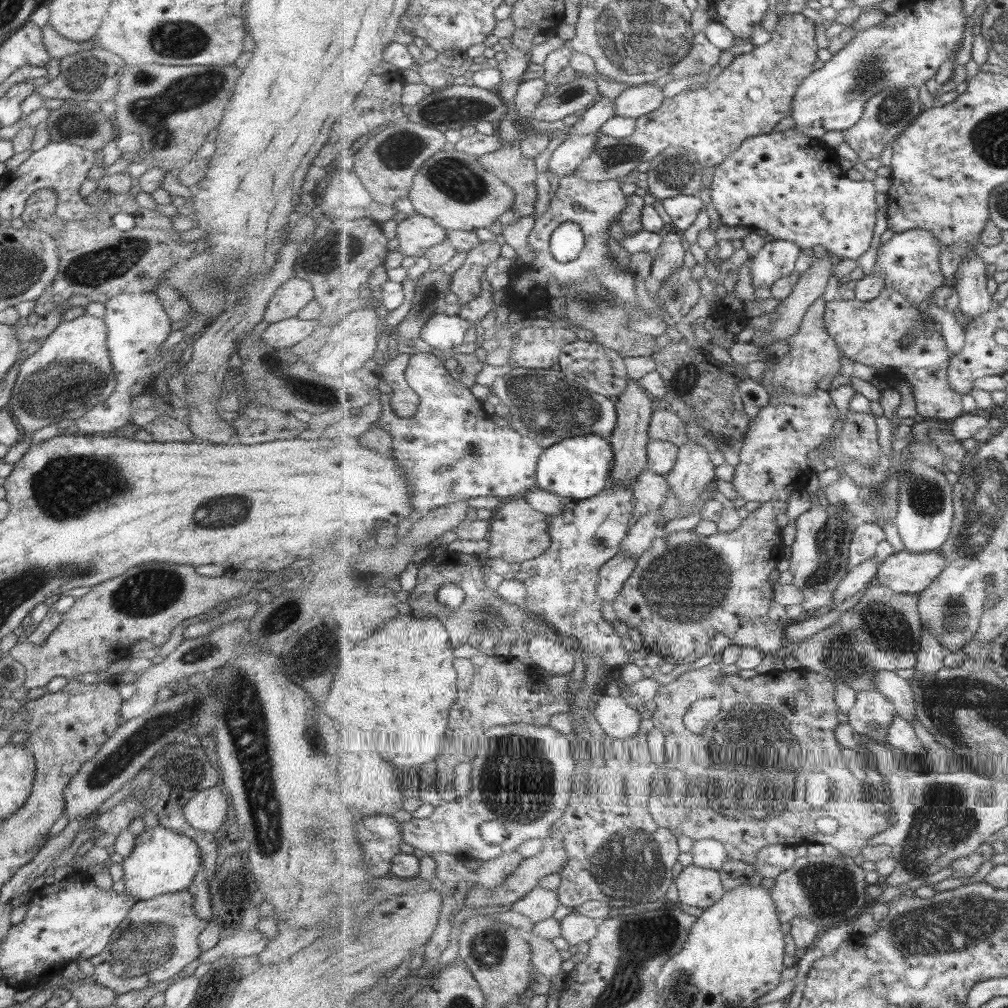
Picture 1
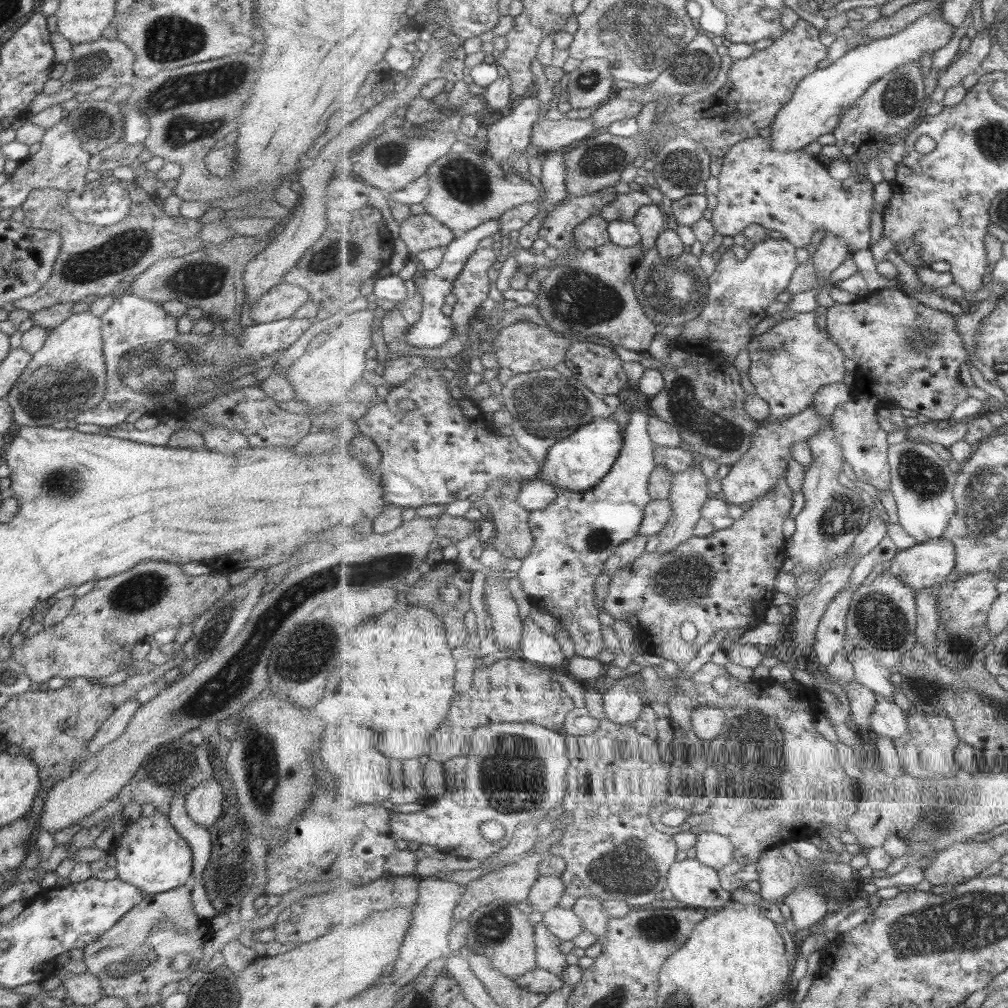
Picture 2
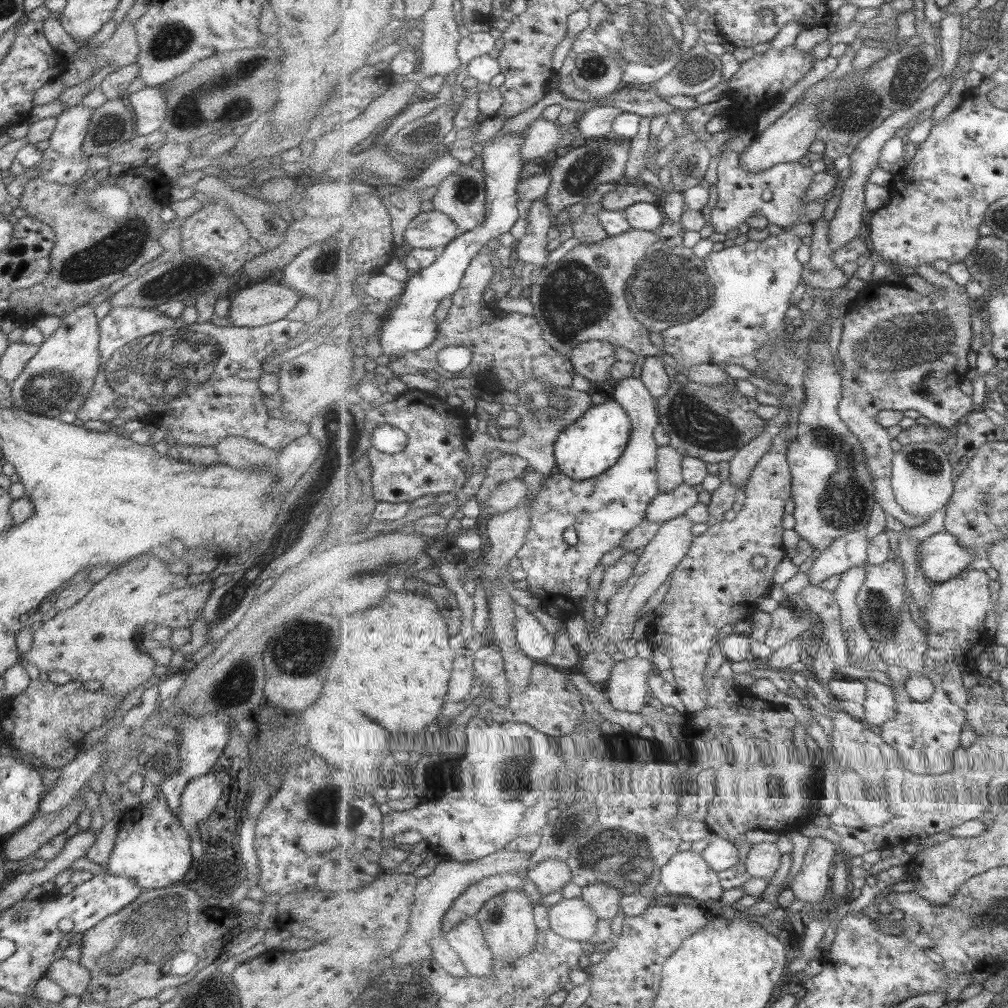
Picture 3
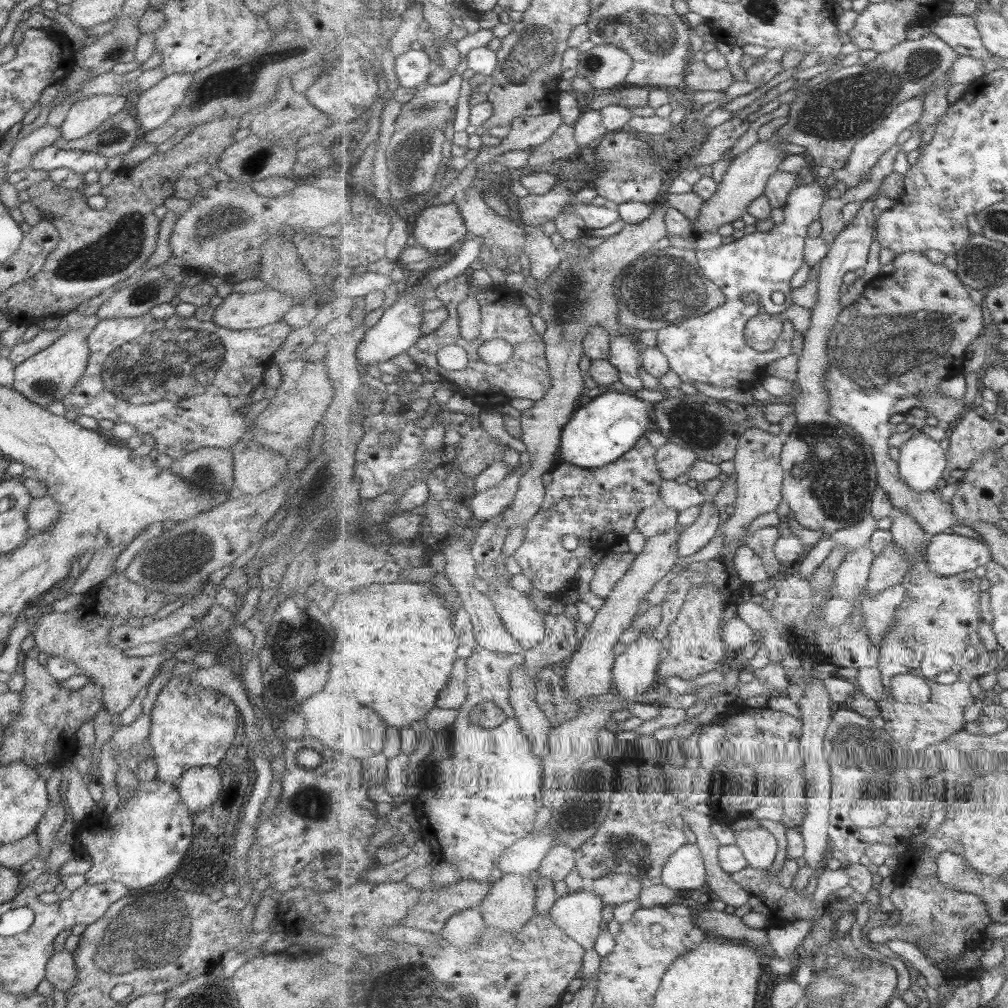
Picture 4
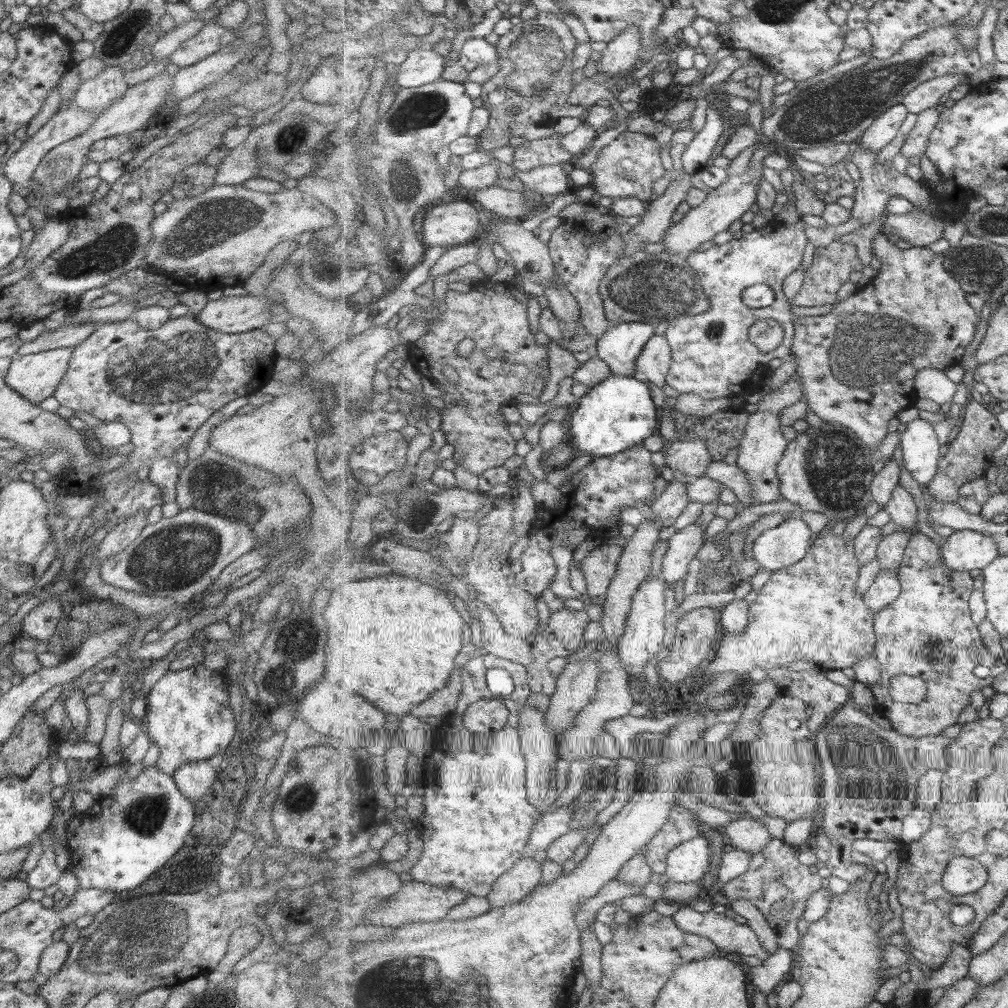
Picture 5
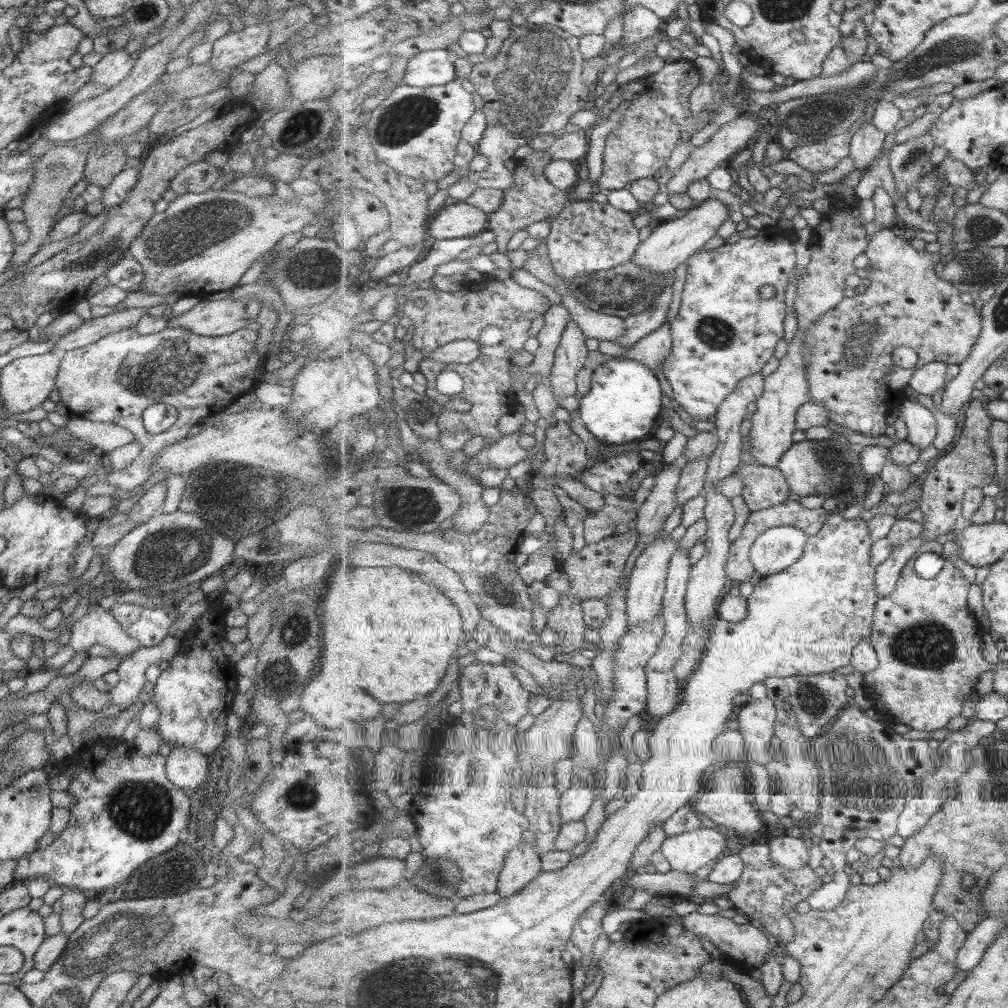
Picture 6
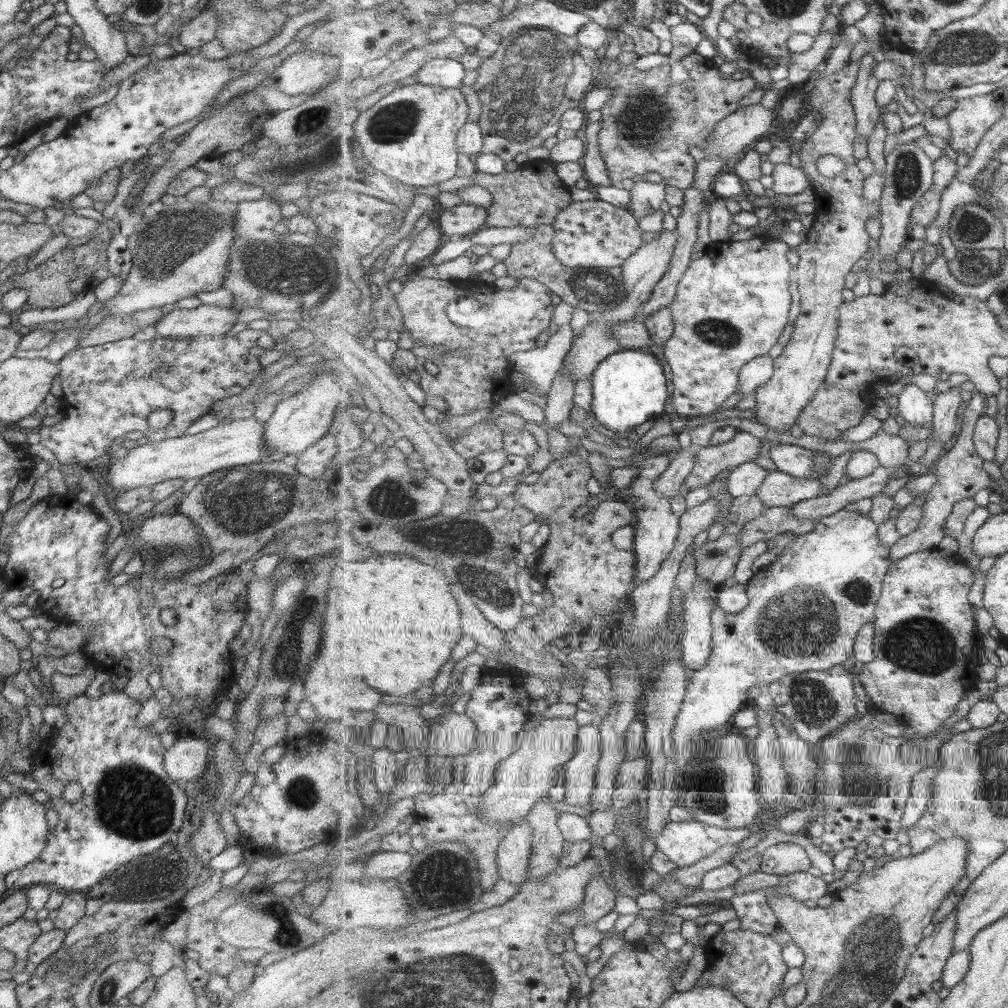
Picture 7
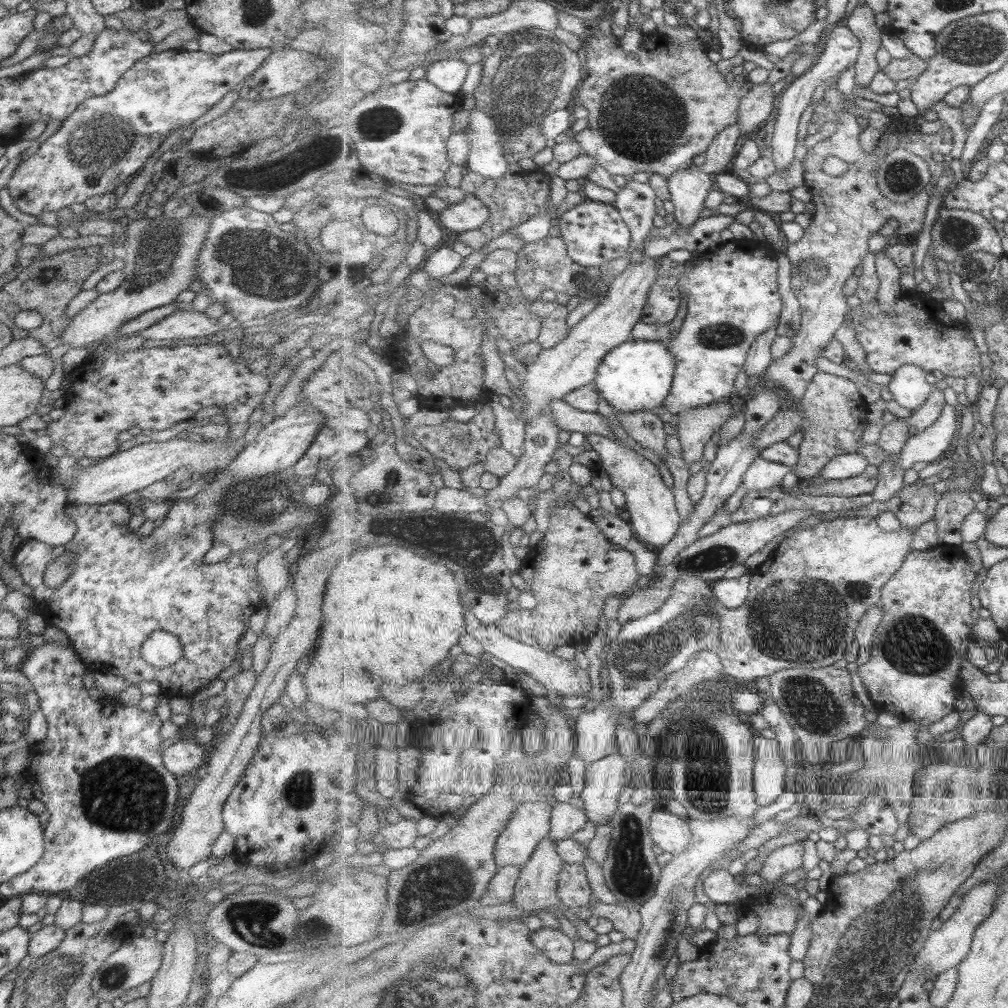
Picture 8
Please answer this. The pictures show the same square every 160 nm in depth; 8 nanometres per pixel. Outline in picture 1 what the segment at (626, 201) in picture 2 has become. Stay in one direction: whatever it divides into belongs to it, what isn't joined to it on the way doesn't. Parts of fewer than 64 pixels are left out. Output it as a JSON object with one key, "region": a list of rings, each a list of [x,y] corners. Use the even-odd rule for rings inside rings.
{"region":[[[627,196],[627,208],[621,212],[619,220],[613,220],[611,224],[611,237],[617,242],[623,242],[623,238],[633,236],[637,232],[643,232],[642,222],[645,200],[641,196]]]}

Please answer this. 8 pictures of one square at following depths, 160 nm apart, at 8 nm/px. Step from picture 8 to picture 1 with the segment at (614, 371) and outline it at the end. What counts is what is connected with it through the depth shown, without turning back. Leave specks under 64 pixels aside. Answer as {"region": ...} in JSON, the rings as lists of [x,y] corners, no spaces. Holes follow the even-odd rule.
{"region":[[[598,434],[569,437],[544,449],[538,464],[537,488],[565,500],[589,500],[605,491],[613,480],[616,460],[610,439]]]}

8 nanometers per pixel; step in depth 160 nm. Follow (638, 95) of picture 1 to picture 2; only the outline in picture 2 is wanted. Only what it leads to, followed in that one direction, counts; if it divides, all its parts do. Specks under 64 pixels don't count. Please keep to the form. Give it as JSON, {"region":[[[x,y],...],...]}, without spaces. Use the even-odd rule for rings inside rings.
{"region":[[[613,95],[591,114],[597,133],[607,132],[608,128],[618,120],[637,116],[643,105],[638,100],[621,99]]]}

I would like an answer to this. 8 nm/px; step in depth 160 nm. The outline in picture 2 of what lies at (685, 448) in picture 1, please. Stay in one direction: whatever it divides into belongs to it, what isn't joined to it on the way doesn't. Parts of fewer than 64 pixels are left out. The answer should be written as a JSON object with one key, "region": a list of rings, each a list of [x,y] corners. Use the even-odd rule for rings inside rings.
{"region":[[[696,463],[687,472],[675,472],[673,479],[673,488],[669,500],[673,505],[673,514],[671,520],[665,525],[665,528],[658,534],[660,543],[657,545],[656,552],[659,554],[667,554],[677,550],[681,545],[685,544],[690,538],[693,538],[693,532],[697,528],[697,522],[701,520],[703,505],[709,502],[709,486],[707,486],[708,478],[703,474],[699,463]]]}

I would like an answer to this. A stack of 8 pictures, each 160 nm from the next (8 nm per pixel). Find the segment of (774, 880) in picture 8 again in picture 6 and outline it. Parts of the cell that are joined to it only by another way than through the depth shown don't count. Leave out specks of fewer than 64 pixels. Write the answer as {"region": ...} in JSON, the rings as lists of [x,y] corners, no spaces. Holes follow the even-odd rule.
{"region":[[[784,835],[769,841],[771,860],[791,871],[811,866],[810,844],[805,838]]]}

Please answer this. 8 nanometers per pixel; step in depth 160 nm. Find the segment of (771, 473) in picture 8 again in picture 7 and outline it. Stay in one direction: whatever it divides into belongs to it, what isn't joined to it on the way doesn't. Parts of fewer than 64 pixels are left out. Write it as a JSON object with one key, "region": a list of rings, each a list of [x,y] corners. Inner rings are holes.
{"region":[[[755,461],[742,464],[730,474],[727,489],[734,498],[754,496],[770,473]]]}

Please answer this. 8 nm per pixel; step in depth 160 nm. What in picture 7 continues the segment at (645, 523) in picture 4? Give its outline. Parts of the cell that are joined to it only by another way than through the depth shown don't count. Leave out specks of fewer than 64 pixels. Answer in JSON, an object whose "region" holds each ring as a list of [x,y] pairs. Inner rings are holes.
{"region":[[[739,430],[731,442],[701,448],[695,468],[686,480],[687,488],[692,491],[698,486],[709,485],[728,468],[754,461],[761,454],[761,439]]]}

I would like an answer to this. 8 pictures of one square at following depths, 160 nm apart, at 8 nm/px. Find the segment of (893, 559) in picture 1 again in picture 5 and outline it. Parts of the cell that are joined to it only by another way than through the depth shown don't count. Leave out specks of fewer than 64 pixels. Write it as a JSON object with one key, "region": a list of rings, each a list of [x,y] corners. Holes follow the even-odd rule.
{"region":[[[972,530],[954,531],[942,547],[943,558],[956,571],[983,570],[1001,555],[994,536]]]}

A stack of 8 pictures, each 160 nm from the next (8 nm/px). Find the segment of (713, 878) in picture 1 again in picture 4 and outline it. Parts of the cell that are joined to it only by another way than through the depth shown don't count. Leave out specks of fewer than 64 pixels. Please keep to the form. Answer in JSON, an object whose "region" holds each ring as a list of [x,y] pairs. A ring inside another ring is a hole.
{"region":[[[687,843],[667,861],[663,867],[662,882],[677,890],[697,890],[707,884],[708,874],[702,850],[697,843]]]}

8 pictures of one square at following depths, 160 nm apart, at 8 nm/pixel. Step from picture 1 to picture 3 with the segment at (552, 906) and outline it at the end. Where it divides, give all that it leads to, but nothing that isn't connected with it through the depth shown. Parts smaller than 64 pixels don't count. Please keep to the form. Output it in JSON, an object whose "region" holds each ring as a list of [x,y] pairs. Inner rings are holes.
{"region":[[[550,858],[530,868],[528,877],[542,895],[553,894],[572,882],[572,868],[566,860]]]}

